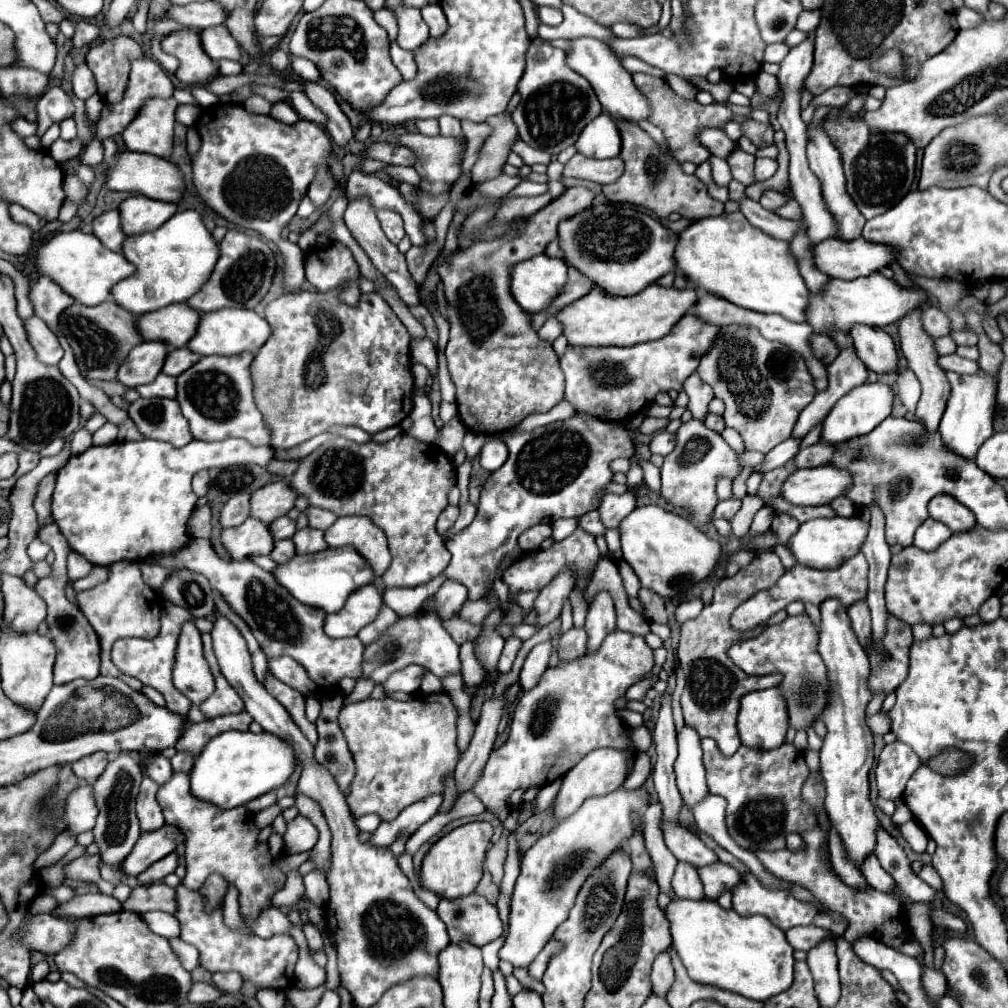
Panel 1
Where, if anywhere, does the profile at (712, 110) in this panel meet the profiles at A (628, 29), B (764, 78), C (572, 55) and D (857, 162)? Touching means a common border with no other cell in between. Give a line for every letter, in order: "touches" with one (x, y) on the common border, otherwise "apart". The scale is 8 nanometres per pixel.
A: apart
B: apart
C: touches (642, 94)
D: apart

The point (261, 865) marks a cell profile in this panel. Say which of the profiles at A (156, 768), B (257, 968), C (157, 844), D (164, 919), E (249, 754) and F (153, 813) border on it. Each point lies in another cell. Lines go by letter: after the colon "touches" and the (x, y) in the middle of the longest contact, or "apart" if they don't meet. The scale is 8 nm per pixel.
A: touches (169, 780)
B: touches (189, 888)
C: touches (178, 828)
D: apart
E: touches (207, 800)
F: touches (160, 805)

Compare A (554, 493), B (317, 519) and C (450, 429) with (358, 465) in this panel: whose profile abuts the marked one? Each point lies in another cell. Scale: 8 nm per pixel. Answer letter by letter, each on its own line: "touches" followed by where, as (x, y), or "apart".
A: touches (450, 556)
B: touches (323, 508)
C: touches (444, 451)

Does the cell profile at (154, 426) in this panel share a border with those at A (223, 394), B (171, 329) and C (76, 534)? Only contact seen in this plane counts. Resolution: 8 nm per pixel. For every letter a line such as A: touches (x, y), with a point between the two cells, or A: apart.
A: touches (184, 417)
B: apart
C: touches (169, 443)

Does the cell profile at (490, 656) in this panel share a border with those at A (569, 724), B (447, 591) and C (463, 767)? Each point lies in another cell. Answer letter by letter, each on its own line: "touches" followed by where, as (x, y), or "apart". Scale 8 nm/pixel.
A: apart
B: apart
C: apart

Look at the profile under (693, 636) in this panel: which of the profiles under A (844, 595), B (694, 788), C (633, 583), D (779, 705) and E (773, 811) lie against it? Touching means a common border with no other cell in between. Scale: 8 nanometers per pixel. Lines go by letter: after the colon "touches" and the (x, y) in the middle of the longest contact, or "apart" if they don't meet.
A: touches (746, 600)
B: touches (695, 729)
C: apart
D: touches (739, 708)
E: touches (719, 748)

